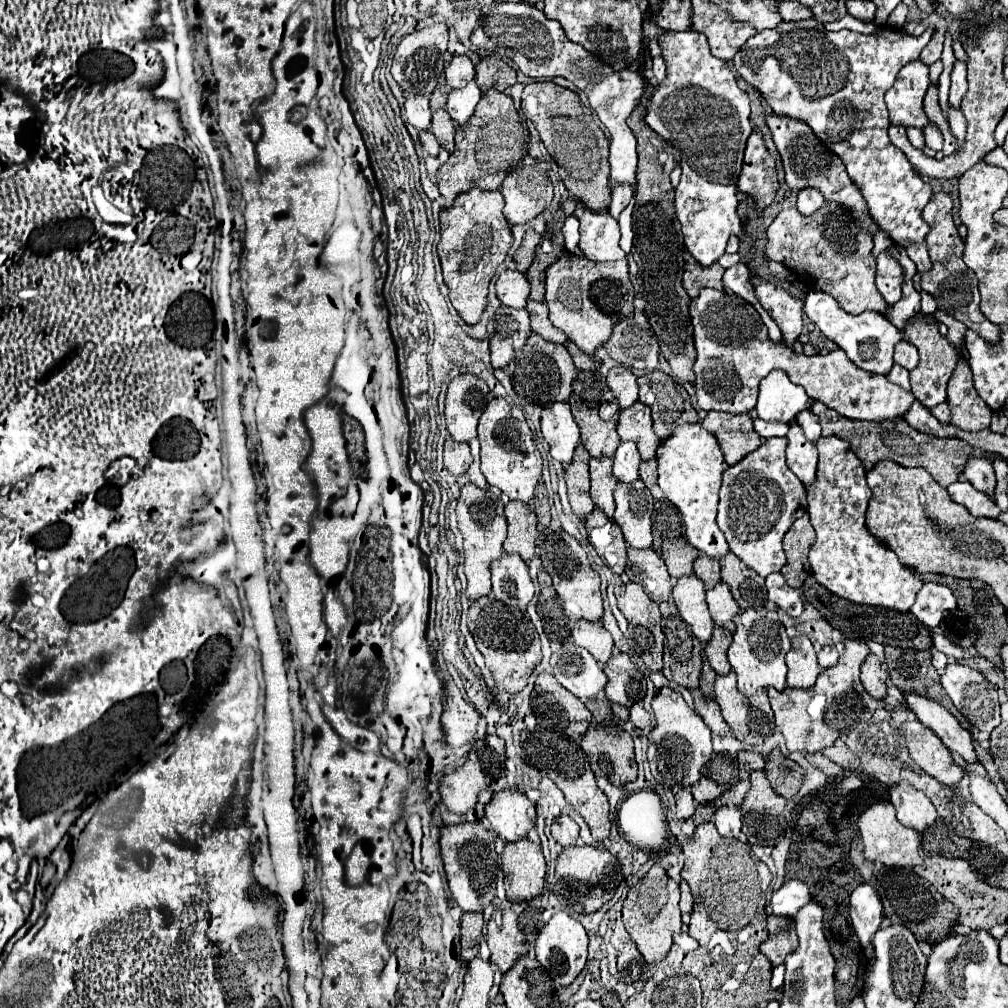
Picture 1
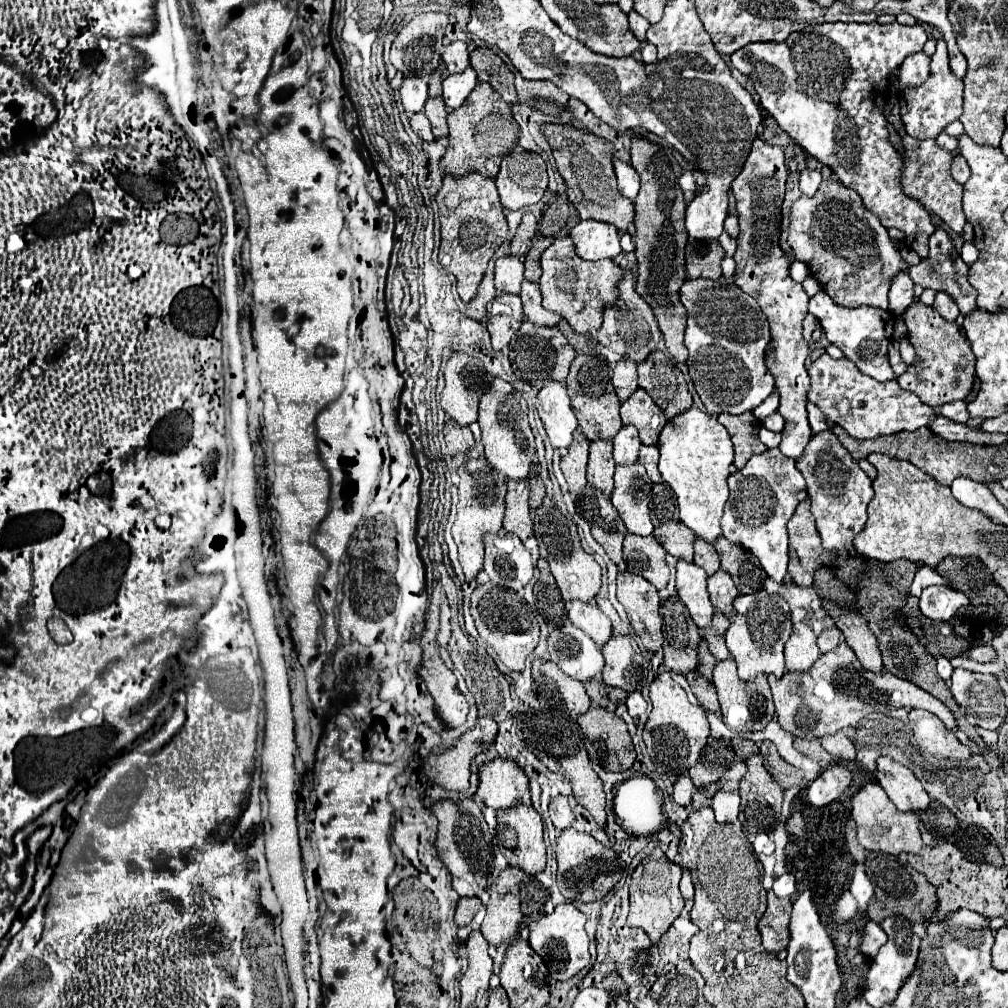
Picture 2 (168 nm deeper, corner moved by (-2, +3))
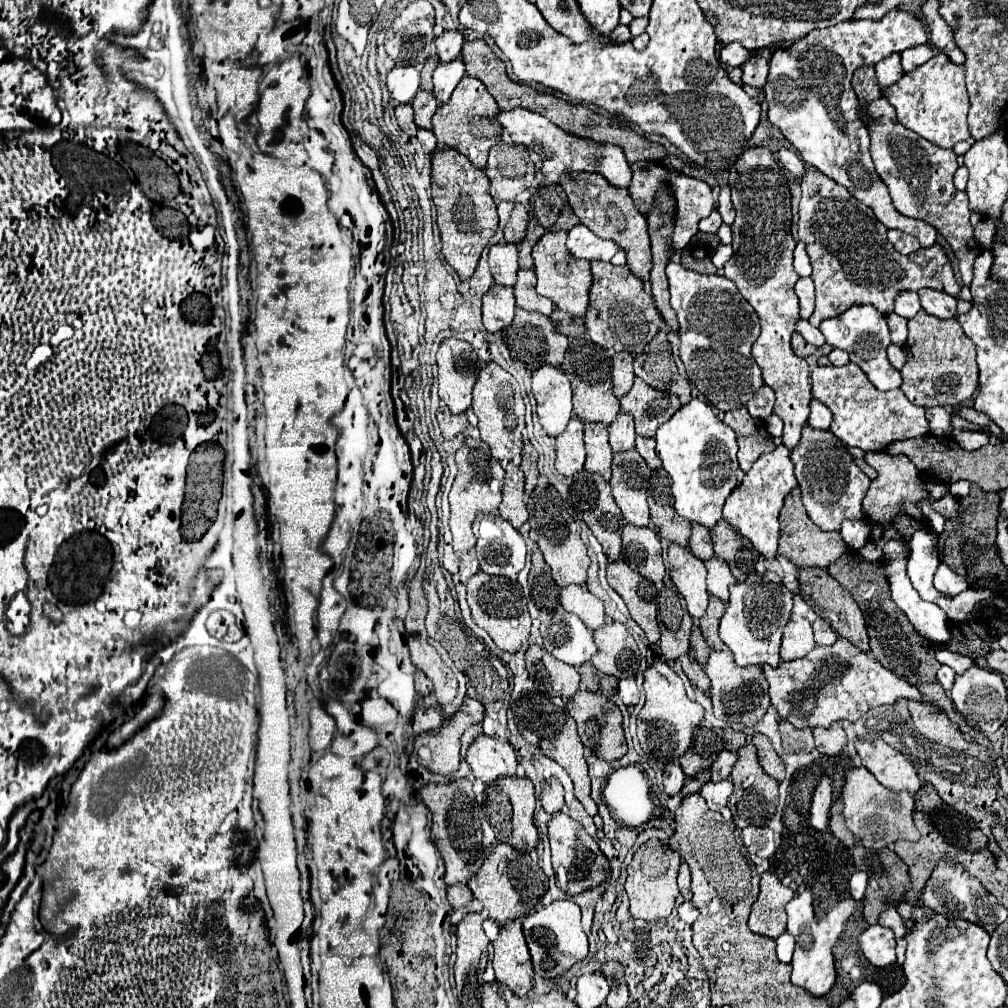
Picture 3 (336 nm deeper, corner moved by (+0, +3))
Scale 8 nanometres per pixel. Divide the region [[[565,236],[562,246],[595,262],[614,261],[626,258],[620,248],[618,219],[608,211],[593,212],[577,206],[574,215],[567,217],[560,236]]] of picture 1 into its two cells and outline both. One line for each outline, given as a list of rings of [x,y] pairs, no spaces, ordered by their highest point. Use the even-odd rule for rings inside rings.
[[[577,206],[574,216],[580,224],[579,249],[584,258],[595,262],[614,261],[626,258],[620,248],[620,226],[618,219],[608,211],[593,212]]]
[[[572,215],[565,219],[561,235],[565,236],[565,242],[562,243],[562,246],[566,248],[566,251],[584,256],[578,246],[580,241],[580,224],[576,220],[576,216]]]

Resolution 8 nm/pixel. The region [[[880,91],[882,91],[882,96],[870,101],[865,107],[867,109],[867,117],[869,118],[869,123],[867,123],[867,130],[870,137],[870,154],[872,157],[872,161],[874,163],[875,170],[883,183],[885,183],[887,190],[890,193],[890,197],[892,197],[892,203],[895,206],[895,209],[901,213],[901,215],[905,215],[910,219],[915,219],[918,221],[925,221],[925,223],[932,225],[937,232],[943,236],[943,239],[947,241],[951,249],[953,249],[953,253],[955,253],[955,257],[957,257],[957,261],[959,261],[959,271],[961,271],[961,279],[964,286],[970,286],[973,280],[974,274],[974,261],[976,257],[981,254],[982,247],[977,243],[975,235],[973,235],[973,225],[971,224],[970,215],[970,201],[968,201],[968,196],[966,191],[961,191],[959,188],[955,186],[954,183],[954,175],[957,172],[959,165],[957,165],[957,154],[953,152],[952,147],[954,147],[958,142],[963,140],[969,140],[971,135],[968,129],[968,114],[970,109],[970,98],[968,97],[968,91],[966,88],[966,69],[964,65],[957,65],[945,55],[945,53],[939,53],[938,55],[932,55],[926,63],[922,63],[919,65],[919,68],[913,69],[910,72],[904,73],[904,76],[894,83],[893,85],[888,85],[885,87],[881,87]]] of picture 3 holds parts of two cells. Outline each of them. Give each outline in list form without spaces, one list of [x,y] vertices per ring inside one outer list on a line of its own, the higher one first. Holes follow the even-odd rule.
[[[932,55],[919,68],[904,73],[894,83],[881,87],[882,96],[895,109],[896,117],[903,126],[924,137],[939,148],[952,148],[958,142],[969,140],[968,114],[970,98],[966,88],[966,69],[945,55]]]
[[[881,96],[873,101],[870,101],[865,107],[867,109],[867,130],[870,137],[870,154],[874,163],[875,170],[883,183],[885,183],[887,190],[892,197],[892,203],[895,209],[910,219],[918,221],[925,221],[925,223],[932,225],[937,232],[943,236],[947,241],[957,261],[959,261],[959,271],[961,271],[961,279],[964,286],[970,286],[974,274],[974,261],[976,257],[981,254],[982,247],[977,243],[975,235],[973,235],[973,225],[971,224],[970,215],[970,201],[966,191],[961,191],[955,186],[954,175],[957,172],[959,165],[957,165],[957,154],[953,152],[952,148],[939,148],[937,145],[927,141],[919,134],[911,132],[911,129],[903,126],[897,120],[895,109],[889,104],[885,97]]]

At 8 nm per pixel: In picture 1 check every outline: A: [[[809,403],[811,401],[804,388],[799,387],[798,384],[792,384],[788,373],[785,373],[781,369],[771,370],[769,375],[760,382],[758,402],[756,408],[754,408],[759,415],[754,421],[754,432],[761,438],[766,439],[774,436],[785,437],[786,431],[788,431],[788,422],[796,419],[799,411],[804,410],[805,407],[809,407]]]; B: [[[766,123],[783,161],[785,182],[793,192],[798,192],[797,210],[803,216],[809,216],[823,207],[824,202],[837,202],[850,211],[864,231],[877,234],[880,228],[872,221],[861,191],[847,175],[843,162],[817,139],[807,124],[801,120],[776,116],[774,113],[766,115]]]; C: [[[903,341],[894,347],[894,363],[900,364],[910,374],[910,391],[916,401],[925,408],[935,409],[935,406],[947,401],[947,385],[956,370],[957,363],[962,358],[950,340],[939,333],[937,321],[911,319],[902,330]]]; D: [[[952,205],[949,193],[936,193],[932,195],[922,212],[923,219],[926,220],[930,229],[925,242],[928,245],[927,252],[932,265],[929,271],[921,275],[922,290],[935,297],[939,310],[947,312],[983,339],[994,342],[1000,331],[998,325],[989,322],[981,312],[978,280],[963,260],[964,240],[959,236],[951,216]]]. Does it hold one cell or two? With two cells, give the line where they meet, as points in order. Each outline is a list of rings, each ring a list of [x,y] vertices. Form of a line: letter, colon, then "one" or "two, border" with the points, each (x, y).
A: two, border (758, 418), (778, 419), (787, 423)
B: two, border (797, 191), (802, 187), (814, 186), (825, 201)
C: two, border (903, 341), (910, 343), (918, 352), (918, 363), (909, 371)
D: one

